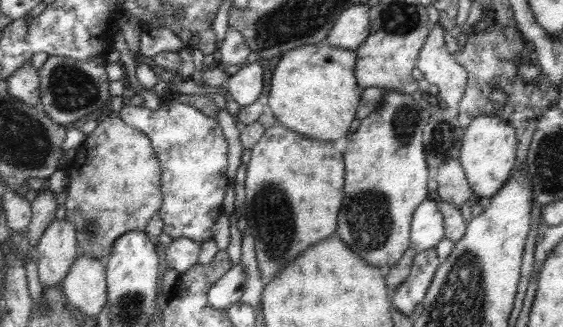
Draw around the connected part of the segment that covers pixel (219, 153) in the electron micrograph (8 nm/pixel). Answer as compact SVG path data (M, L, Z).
M176 101L169 106L164 104L158 110L151 110L141 104L127 105L120 113L120 119L137 127L146 133L154 144L155 152L163 163L163 186L164 199L163 207L159 216L166 223L166 233L175 239L190 237L200 244L205 243L214 237L214 227L222 217L225 197L229 189L227 171L229 171L229 141L223 133L216 117L205 115L199 107Z

